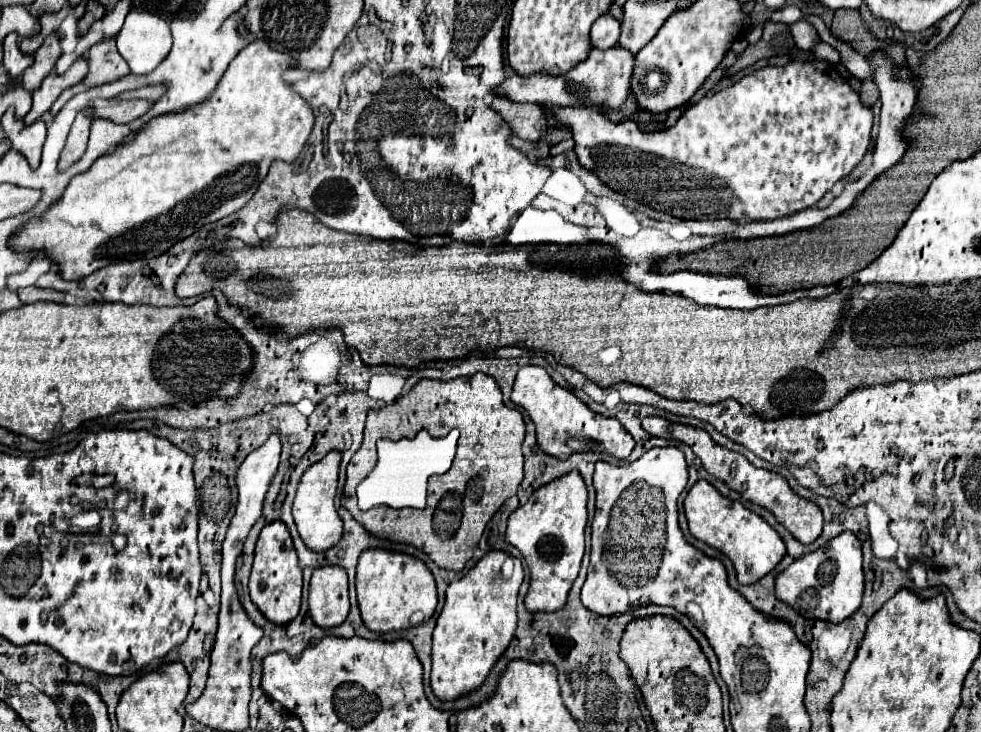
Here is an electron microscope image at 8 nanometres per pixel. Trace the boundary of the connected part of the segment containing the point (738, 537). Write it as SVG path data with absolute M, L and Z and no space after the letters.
M700 479L688 491L686 501L684 501L684 511L686 511L690 533L696 539L700 539L700 541L708 543L710 547L716 547L724 555L728 555L728 559L736 567L736 577L740 583L750 585L750 583L762 579L786 555L786 545L784 545L782 537L778 535L778 531L774 531L774 527L770 527L754 511L746 509L740 501L732 501L732 499L720 495L720 491L716 487L712 487L706 479Z

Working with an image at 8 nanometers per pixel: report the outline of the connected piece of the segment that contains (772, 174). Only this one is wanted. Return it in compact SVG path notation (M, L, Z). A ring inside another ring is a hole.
M794 61L784 67L764 67L752 75L746 75L738 83L700 99L692 105L674 127L662 131L642 131L634 121L620 121L612 123L604 115L600 115L600 107L546 107L550 109L564 125L568 125L574 133L576 141L576 155L582 167L594 171L610 189L642 203L650 205L652 209L666 211L678 219L778 219L802 209L812 207L824 193L828 193L840 179L844 179L864 157L868 143L870 143L870 129L872 129L872 111L860 103L860 97L852 91L852 87L836 73L836 69L826 61Z

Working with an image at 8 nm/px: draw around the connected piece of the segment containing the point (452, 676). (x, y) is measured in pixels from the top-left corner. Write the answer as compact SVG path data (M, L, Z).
M488 551L462 579L454 581L446 589L446 603L442 607L442 613L438 615L434 635L432 635L432 673L430 673L430 687L434 695L442 701L456 699L458 695L464 695L476 687L482 685L486 679L490 667L496 663L496 659L506 651L508 643L514 637L516 631L516 597L520 583L524 579L522 565L518 563L518 575L504 579L500 575L500 567L508 553L504 551Z

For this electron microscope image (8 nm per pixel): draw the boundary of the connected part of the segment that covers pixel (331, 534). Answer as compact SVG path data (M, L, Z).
M332 451L322 461L314 463L310 469L306 469L306 473L302 475L296 499L294 499L294 507L292 507L294 521L296 521L296 527L298 527L298 533L300 533L302 541L306 543L308 549L318 551L318 553L322 553L326 549L332 549L342 537L342 519L340 519L340 515L336 513L336 507L334 507L340 461L342 461L342 453Z

